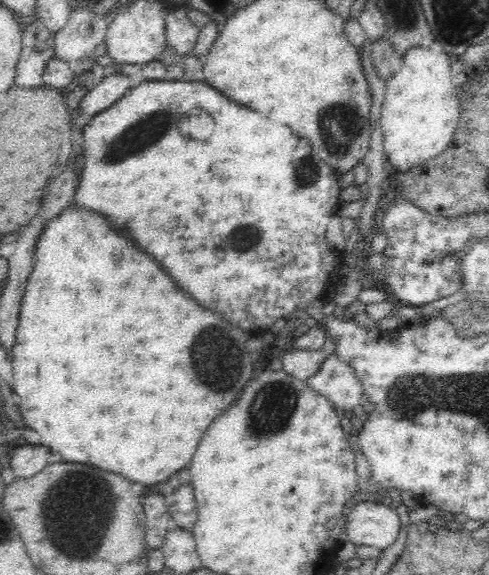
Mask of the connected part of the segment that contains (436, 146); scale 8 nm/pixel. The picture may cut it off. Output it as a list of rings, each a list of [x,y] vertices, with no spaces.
[[[412,47],[401,59],[399,70],[388,78],[380,127],[386,166],[394,174],[408,172],[445,153],[450,146],[461,117],[451,70],[454,62],[455,59],[444,51],[434,53],[426,47]]]

